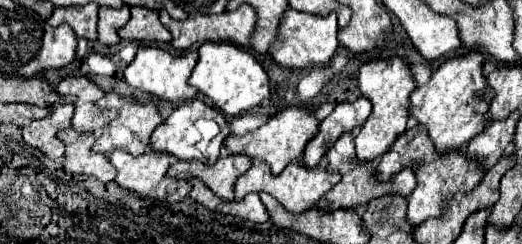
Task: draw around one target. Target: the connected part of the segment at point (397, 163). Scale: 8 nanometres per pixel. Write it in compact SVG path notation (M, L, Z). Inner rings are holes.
M422 126L406 130L404 134L398 136L394 146L380 158L380 162L376 166L376 180L388 182L394 174L398 174L400 170L404 170L408 166L414 170L416 180L418 180L418 186L414 188L414 192L408 198L406 222L410 226L420 226L424 220L428 220L432 216L442 216L448 208L448 202L456 194L468 194L470 190L474 190L478 186L478 182L484 176L484 172L474 162L470 162L462 150L450 152L444 156L436 154L436 150L430 144L430 138Z

